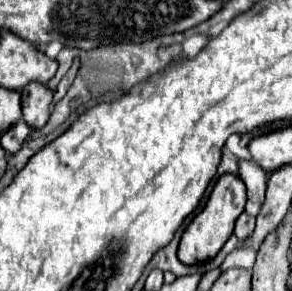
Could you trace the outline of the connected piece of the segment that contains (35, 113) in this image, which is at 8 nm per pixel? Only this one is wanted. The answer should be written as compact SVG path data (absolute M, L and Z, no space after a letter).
M29 83L23 89L23 119L31 129L41 129L51 115L53 91L49 87L39 87Z

